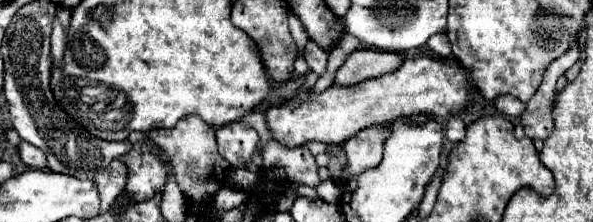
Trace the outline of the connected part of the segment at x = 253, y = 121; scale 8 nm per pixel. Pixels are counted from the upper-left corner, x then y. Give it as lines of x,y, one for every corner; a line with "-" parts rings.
251,111
249,115
245,115
241,121
247,121
257,133
259,133
259,137
261,137
261,141
263,143
267,143
269,141
269,137
271,137
271,133
269,133
269,129
267,129
267,123
265,123
265,113
261,113
261,111

